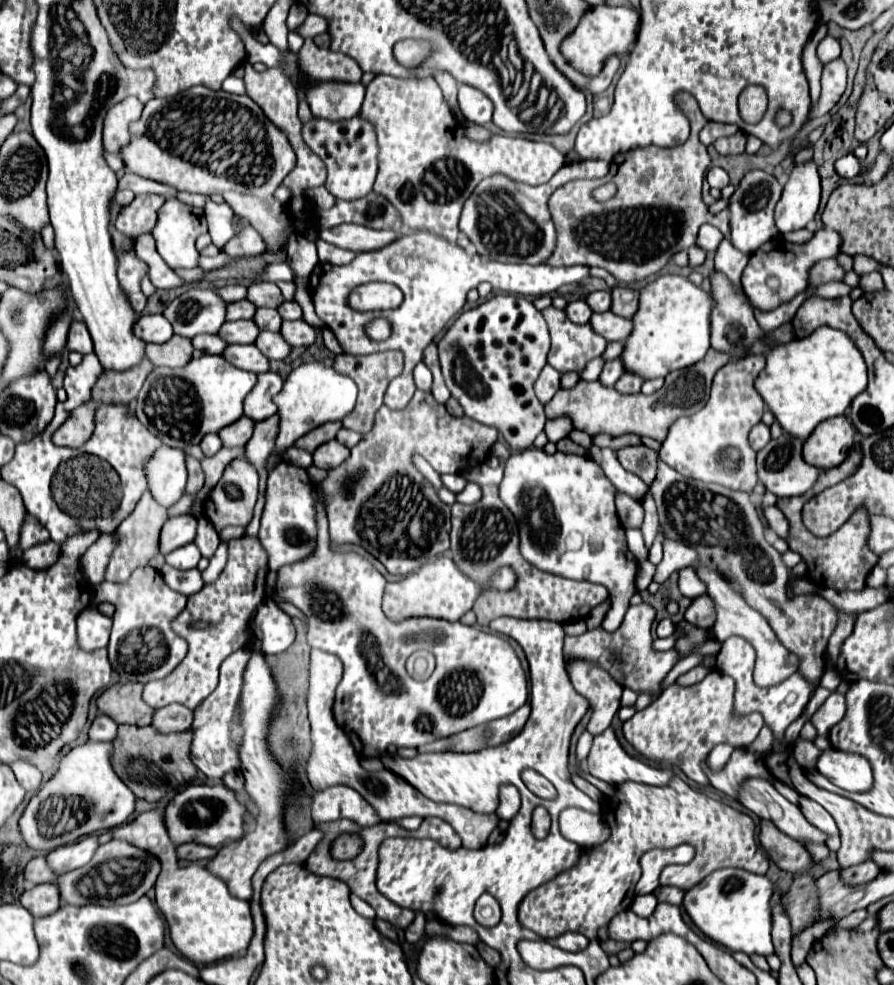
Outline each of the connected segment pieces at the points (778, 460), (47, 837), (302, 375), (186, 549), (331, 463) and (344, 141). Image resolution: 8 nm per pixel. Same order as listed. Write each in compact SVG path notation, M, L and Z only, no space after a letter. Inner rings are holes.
M782 433L778 439L772 439L762 451L758 451L758 477L770 493L778 497L796 497L796 495L804 495L816 485L822 469L812 467L810 463L804 461L802 445L804 445L802 439Z
M84 743L74 747L62 761L58 773L30 799L20 831L24 841L38 851L52 851L60 845L74 843L82 835L112 829L128 821L136 809L136 797L112 767L112 743Z
M320 361L302 363L300 367L296 367L284 381L282 391L274 397L274 403L278 405L280 413L280 433L276 437L274 451L284 451L292 447L302 435L326 421L344 419L344 415L348 415L354 409L356 395L356 383L350 377L334 371L334 367L328 367Z
M194 543L178 547L176 551L166 555L166 563L170 563L172 567L182 567L182 569L196 567L200 559L202 559L202 555L200 555L200 551L198 551L198 547Z
M336 439L320 445L312 453L314 465L320 467L320 469L334 469L334 467L338 467L338 463L342 463L342 461L348 459L348 455L350 455L350 449L344 447L342 443L338 443Z
M362 115L344 121L328 121L312 117L302 125L304 143L326 163L326 189L338 199L358 199L372 191L378 171L378 139L374 125Z

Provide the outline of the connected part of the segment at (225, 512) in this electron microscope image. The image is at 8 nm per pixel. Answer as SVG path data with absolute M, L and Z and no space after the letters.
M236 459L234 463L230 463L230 467L226 467L222 479L218 481L214 491L206 499L206 503L204 503L206 519L210 519L210 523L216 529L226 527L226 525L248 525L252 521L252 515L254 515L256 497L258 497L258 471L256 471L256 467L250 465L246 459Z

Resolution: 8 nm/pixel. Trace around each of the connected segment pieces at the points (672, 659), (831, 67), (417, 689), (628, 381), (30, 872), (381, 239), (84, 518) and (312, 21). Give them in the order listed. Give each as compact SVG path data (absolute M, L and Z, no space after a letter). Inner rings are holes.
M640 603L640 605L630 605L626 619L622 621L622 627L618 631L614 631L614 635L610 635L608 631L602 631L602 627L586 631L578 637L566 637L564 643L564 657L566 651L574 651L574 655L582 655L586 659L598 659L598 663L602 663L602 667L606 667L606 671L610 671L610 675L622 685L622 687L630 687L638 693L644 691L658 691L660 681L668 675L668 671L682 661L682 655L676 649L670 651L656 651L652 645L652 623L656 617L656 609L648 603Z
M838 57L834 63L828 63L822 71L822 95L818 101L816 115L826 115L842 97L846 89L846 65Z
M314 487L314 497L318 503L318 551L314 551L308 563L282 567L282 571L278 571L278 593L308 617L308 645L320 651L328 651L344 663L342 687L338 685L336 689L334 717L338 727L342 727L350 737L360 757L380 759L388 753L390 745L428 745L436 739L450 737L476 725L506 717L528 701L526 673L518 663L514 649L502 637L478 631L476 627L468 627L460 621L450 623L446 619L434 617L410 617L402 621L388 619L380 607L380 597L386 587L384 575L370 561L356 553L336 553L330 549L324 499L318 487ZM418 649L428 649L430 653L434 653L436 671L426 681L414 681L410 677L408 695L408 673L404 665L406 659Z
M626 371L622 375L622 379L618 379L618 383L614 387L618 391L622 391L622 393L638 393L640 387L642 387L642 383L644 383L644 379L640 375L636 375L632 371Z
M38 855L34 857L26 869L24 869L24 879L26 879L26 889L30 887L36 887L40 883L54 883L56 881L56 873L48 867L46 863L46 857L44 855Z
M338 225L332 229L320 231L320 239L336 247L352 249L354 253L358 253L358 251L374 251L378 247L386 247L390 239L398 239L398 233L376 231L376 229L368 229L362 225Z
M94 353L86 355L78 367L68 367L64 389L68 399L56 405L56 415L34 443L20 443L14 459L2 467L2 479L14 485L28 513L50 531L50 539L64 545L72 535L98 531L114 533L116 527L134 511L138 499L146 491L146 483L138 489L130 487L130 477L146 477L146 465L164 443L152 435L122 403L104 403L96 407L92 437L78 449L58 447L52 443L54 431L70 417L70 413L92 399L92 389L104 373Z
M308 15L304 25L302 25L302 31L298 31L302 37L310 35L310 37L316 37L320 33L326 33L328 31L328 19L322 19L320 15Z

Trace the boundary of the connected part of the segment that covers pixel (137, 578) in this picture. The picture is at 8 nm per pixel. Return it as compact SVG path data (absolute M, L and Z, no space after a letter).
M146 565L134 571L134 575L122 583L102 581L95 587L94 603L107 601L116 607L112 635L108 643L108 657L114 673L122 683L128 681L156 681L170 675L176 665L186 657L188 643L172 631L172 621L186 609L186 595L170 589L160 571Z

